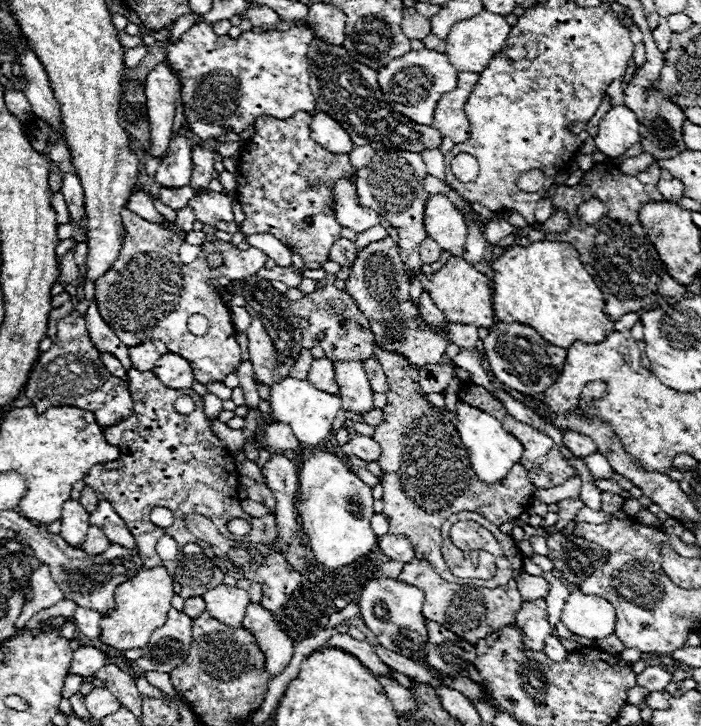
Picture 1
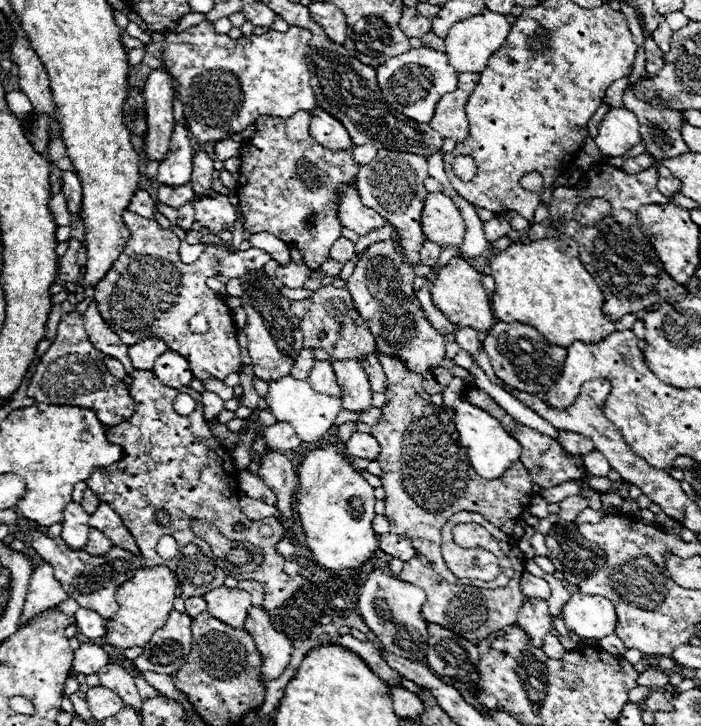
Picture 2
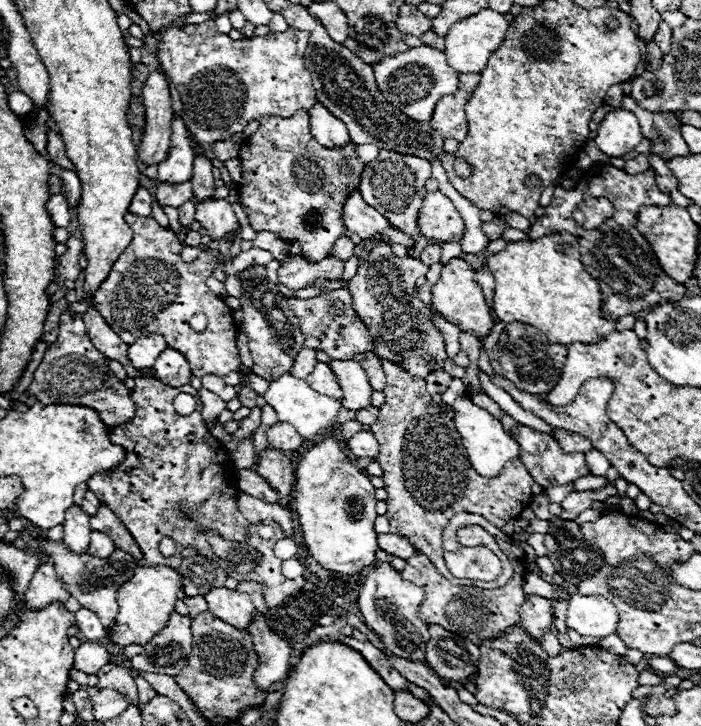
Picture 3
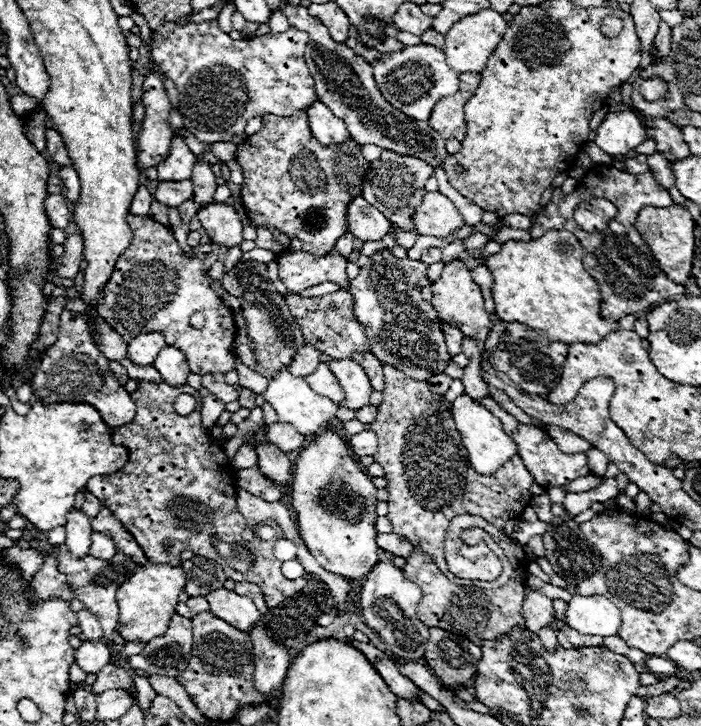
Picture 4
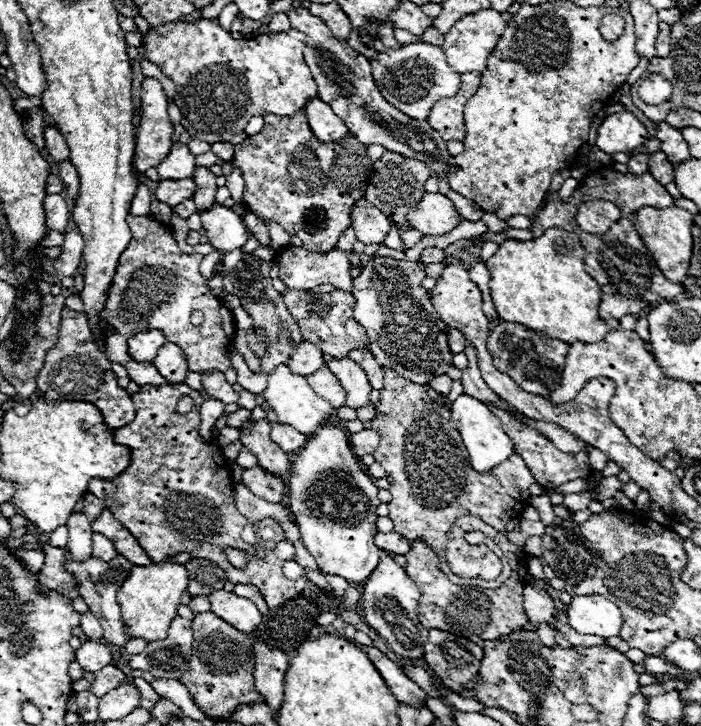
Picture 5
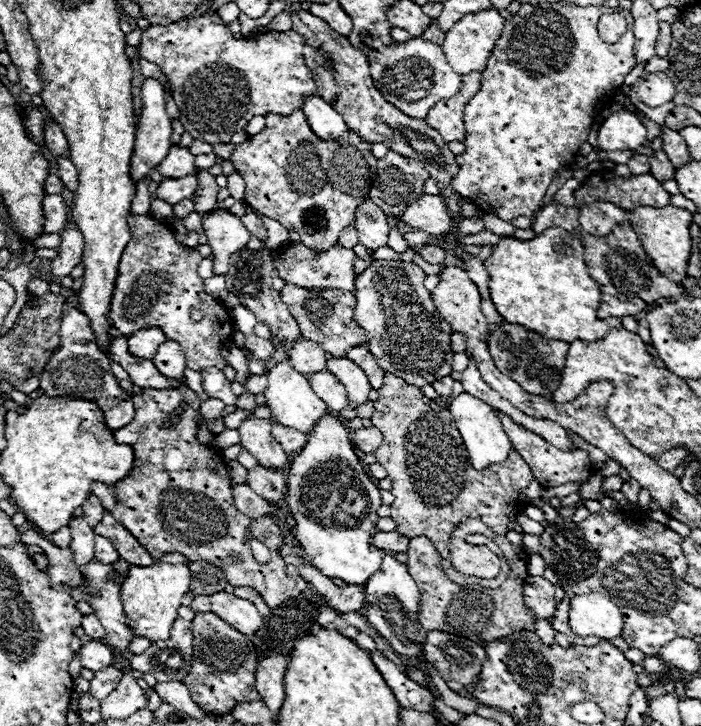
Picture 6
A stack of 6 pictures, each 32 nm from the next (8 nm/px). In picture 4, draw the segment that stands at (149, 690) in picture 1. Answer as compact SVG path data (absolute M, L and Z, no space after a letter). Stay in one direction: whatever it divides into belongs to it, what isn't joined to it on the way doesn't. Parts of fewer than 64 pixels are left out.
M136 676L134 678L134 684L137 691L138 705L142 709L147 709L150 706L152 700L156 698L156 692L150 686L150 683L145 677Z

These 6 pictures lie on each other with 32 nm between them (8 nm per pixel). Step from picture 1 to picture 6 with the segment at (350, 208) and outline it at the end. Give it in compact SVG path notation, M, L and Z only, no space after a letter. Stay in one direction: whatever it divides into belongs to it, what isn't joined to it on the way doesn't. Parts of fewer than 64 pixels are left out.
M364 200L362 204L358 204L354 222L360 234L358 238L366 248L376 250L380 246L386 246L390 224L386 220L386 214L376 204L372 204L370 200Z

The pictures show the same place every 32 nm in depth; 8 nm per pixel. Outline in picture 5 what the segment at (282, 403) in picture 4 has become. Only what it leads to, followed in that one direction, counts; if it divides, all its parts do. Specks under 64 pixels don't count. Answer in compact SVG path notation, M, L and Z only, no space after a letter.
M286 364L278 366L270 376L268 376L268 388L264 390L264 398L266 402L272 406L272 410L278 416L280 424L290 424L294 426L300 434L314 434L318 430L318 424L322 424L322 420L328 420L336 414L336 410L330 406L328 400L322 400L306 382L304 376L296 376L290 372L290 368Z

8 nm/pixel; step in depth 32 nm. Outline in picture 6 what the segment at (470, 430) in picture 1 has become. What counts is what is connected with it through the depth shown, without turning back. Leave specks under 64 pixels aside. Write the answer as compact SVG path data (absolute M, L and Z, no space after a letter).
M462 392L458 398L454 398L450 402L448 410L452 412L452 418L456 422L456 428L462 434L462 440L464 440L466 450L470 454L470 464L474 468L482 470L482 468L490 468L490 464L500 464L514 450L510 438L502 430L500 418L494 414L494 408L490 404L486 404L486 402L478 400L478 398Z

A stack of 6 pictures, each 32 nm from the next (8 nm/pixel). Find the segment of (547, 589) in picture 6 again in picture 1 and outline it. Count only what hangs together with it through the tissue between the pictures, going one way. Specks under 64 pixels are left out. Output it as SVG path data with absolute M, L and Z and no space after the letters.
M538 598L532 602L524 602L520 612L516 614L514 626L526 636L522 638L522 648L544 652L544 640L552 634L552 626L548 624L546 600Z

